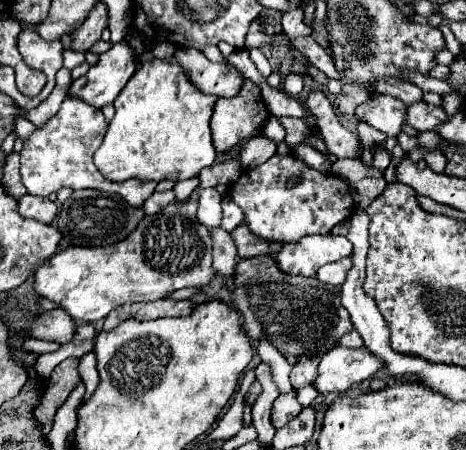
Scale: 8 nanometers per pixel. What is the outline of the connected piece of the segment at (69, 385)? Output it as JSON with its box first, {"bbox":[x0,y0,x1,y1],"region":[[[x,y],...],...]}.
{"bbox":[35,358,79,434],"region":[[[67,358],[63,360],[51,374],[49,378],[49,386],[45,388],[43,400],[41,404],[35,408],[35,418],[37,422],[43,426],[43,432],[47,434],[51,430],[53,424],[53,416],[57,412],[57,408],[67,400],[69,392],[75,388],[75,384],[79,382],[79,372],[77,372],[77,360],[75,358]]]}

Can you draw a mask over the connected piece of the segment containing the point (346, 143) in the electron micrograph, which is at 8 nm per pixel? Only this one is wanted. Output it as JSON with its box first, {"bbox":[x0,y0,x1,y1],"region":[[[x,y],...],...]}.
{"bbox":[305,90,357,158],"region":[[[311,90],[305,98],[305,106],[313,114],[317,130],[323,142],[327,144],[327,150],[335,154],[337,158],[339,156],[355,158],[357,156],[357,136],[349,132],[347,128],[343,128],[343,124],[339,122],[331,106],[329,96],[323,90]]]}

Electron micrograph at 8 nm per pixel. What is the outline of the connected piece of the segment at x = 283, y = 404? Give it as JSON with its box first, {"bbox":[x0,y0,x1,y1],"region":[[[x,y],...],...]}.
{"bbox":[271,394,301,429],"region":[[[281,394],[271,408],[271,424],[275,429],[285,426],[291,418],[295,418],[301,412],[301,404],[297,402],[295,394]]]}

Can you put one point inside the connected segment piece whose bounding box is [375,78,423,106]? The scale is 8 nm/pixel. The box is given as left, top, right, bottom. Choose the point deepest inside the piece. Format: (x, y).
(408, 93)

